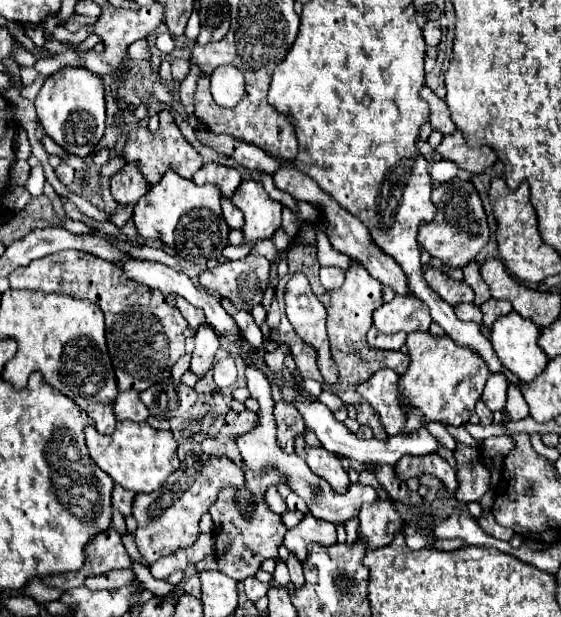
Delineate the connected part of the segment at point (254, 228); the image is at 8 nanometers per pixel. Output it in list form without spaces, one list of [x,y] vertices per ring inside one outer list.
[[[243,180],[231,196],[231,202],[245,214],[243,236],[245,244],[255,240],[267,240],[281,226],[281,204],[271,200],[261,182]]]

